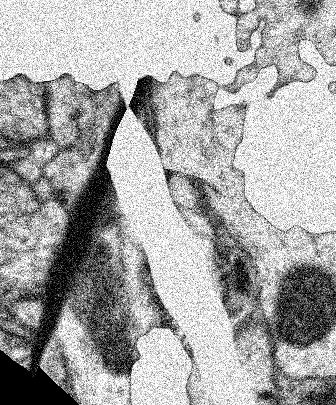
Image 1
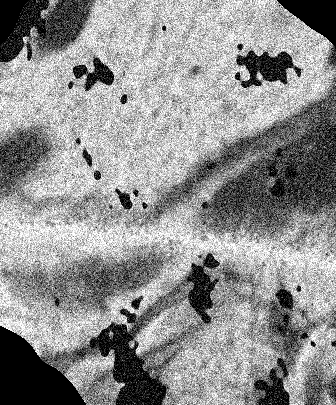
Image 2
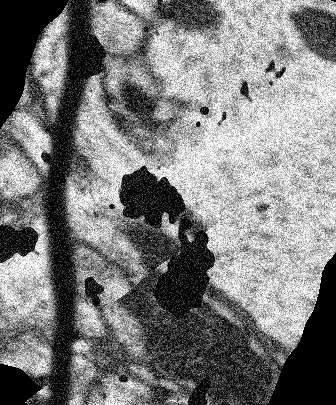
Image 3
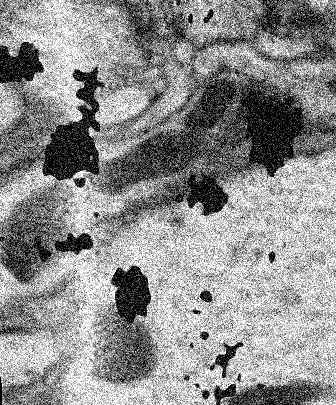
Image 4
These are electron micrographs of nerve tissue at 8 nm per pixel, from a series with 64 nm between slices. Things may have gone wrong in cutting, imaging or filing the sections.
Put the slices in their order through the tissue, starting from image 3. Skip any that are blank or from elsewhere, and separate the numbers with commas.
3, 2, 1, 4

